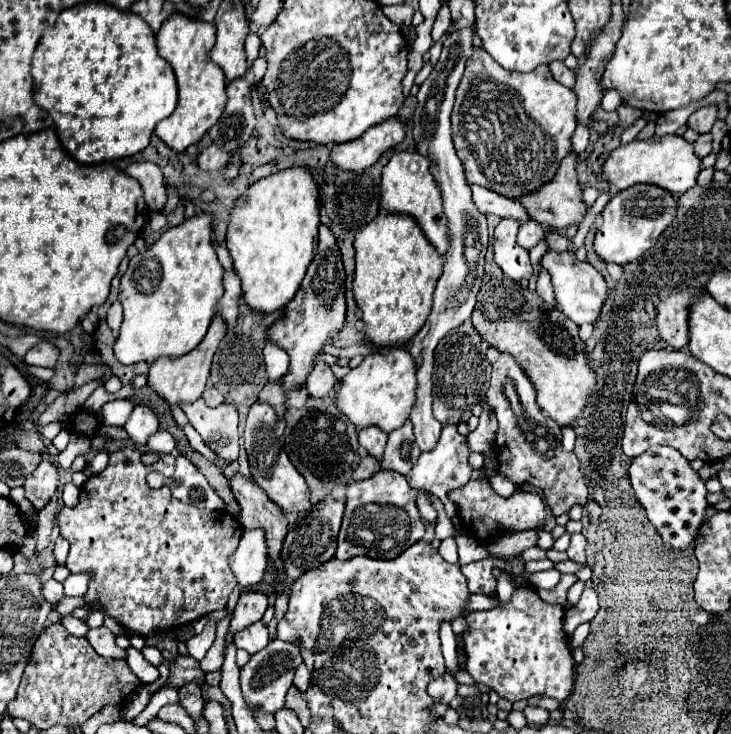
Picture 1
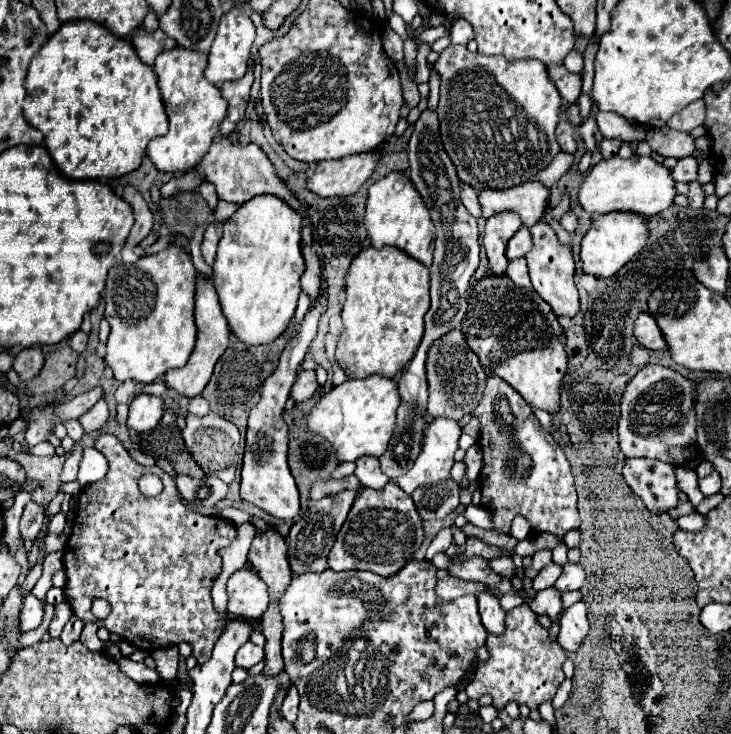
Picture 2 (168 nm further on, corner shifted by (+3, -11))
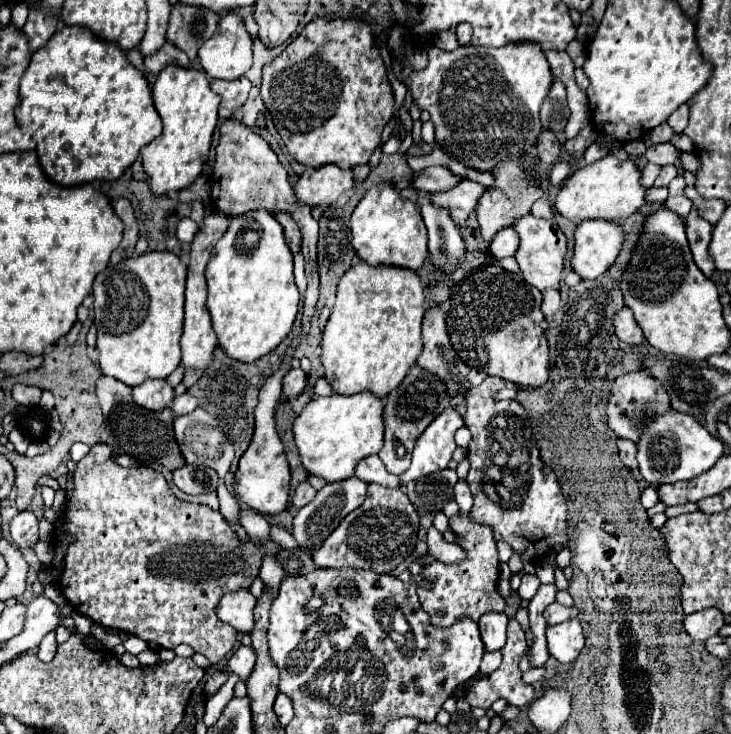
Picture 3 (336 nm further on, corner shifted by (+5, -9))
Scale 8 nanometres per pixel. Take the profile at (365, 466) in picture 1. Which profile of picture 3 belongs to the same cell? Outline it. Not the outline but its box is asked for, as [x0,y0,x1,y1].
[291,482,315,508]

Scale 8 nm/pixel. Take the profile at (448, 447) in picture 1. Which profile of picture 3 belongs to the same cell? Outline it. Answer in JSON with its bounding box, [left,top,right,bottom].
[401,406,463,486]

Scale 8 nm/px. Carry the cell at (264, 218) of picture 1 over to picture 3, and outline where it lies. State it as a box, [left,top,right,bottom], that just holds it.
[205,212,299,362]

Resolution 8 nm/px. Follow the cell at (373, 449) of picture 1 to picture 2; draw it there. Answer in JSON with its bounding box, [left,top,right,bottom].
[355,456,389,490]

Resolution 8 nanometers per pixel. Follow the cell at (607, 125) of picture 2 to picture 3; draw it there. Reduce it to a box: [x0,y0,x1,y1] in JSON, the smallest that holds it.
[541,78,569,132]

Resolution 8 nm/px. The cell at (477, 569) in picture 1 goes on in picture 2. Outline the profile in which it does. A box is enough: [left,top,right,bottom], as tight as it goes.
[477,592,505,634]

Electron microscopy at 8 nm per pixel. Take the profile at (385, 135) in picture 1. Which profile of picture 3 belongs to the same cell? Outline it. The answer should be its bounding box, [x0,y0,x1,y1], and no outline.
[293,166,353,208]

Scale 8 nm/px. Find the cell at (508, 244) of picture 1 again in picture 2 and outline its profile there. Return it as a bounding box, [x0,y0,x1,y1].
[483,212,521,276]

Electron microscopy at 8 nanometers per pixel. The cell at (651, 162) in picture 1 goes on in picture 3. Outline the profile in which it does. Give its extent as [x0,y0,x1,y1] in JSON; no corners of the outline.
[555,156,645,222]

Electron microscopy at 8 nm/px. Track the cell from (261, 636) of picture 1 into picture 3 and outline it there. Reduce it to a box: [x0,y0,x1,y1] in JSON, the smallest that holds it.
[229,646,255,680]

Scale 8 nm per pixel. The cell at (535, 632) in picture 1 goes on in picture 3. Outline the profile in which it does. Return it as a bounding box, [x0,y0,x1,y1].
[465,618,537,710]

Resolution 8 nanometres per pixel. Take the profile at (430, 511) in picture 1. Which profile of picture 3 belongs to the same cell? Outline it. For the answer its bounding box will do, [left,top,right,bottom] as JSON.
[405,470,457,512]

